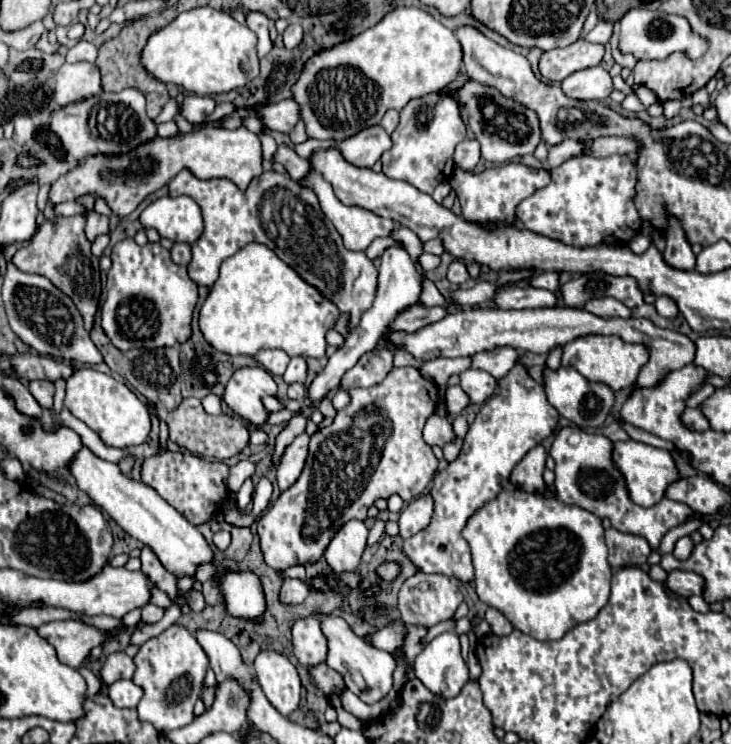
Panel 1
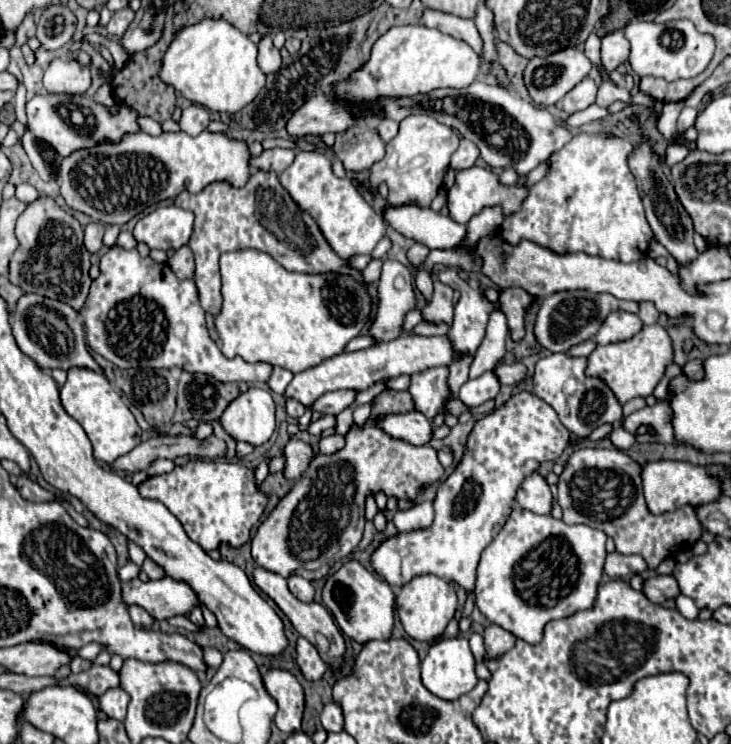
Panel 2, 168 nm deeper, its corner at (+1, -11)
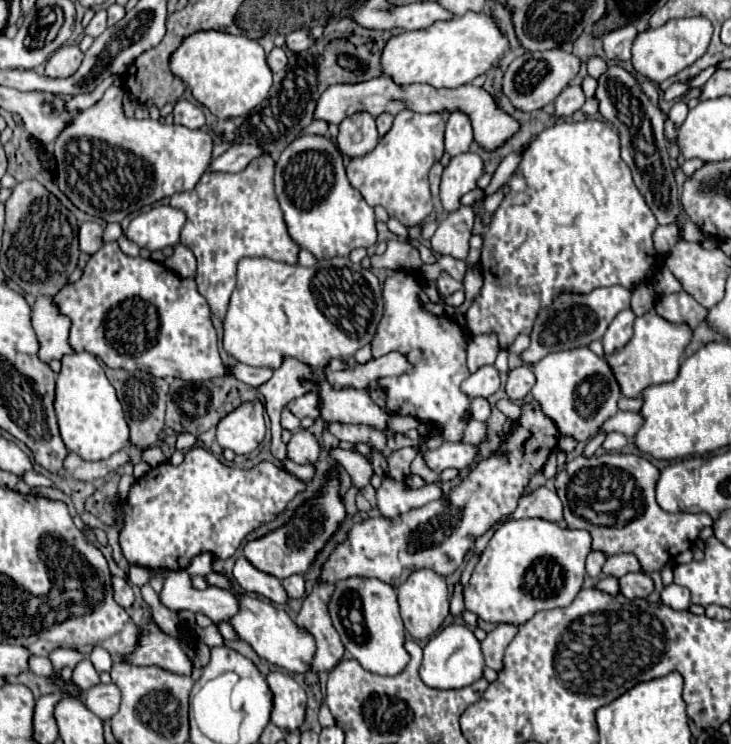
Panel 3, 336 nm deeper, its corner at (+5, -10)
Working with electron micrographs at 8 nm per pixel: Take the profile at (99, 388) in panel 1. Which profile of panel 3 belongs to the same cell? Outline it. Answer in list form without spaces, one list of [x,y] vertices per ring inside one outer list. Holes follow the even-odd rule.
[[[86,353],[62,357],[62,371],[56,379],[54,411],[58,427],[68,451],[78,453],[86,461],[108,459],[110,455],[130,447],[130,427],[114,387],[106,379],[98,359]]]

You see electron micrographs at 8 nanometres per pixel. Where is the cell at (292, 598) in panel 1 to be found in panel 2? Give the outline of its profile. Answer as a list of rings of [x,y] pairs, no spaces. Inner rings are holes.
[[[290,576],[288,578],[288,586],[290,586],[290,592],[298,600],[312,602],[312,598],[314,598],[314,586],[306,578],[302,578],[302,576]]]

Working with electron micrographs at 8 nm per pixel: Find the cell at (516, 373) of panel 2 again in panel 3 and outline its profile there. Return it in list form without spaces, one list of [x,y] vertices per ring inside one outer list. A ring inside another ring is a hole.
[[[520,365],[520,367],[516,367],[508,373],[506,393],[512,401],[518,401],[518,399],[524,399],[530,393],[532,385],[534,385],[532,369],[528,365]]]

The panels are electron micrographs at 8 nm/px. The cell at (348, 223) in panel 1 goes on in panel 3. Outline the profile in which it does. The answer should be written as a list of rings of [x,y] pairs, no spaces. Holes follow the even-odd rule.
[[[304,135],[294,139],[276,163],[274,183],[292,239],[318,259],[344,257],[358,247],[366,249],[376,243],[374,209],[348,183],[342,153],[328,137]]]

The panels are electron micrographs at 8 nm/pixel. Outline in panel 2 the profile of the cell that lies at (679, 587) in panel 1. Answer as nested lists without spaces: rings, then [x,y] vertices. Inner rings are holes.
[[[648,576],[642,582],[642,594],[654,604],[662,604],[668,598],[676,598],[680,594],[680,588],[674,576]]]

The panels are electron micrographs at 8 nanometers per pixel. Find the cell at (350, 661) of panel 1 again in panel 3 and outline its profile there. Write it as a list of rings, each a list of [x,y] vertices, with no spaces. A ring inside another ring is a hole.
[[[238,557],[232,577],[236,577],[238,585],[246,591],[246,593],[258,593],[266,599],[270,599],[272,603],[278,605],[286,605],[288,603],[288,593],[282,587],[282,581],[276,579],[274,575],[268,575],[260,569],[256,569],[246,557]],[[236,573],[236,575],[234,575]]]

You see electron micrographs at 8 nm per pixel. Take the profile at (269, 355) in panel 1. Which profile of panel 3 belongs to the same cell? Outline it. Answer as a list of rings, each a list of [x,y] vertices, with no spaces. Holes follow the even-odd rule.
[[[116,241],[104,243],[102,249],[90,257],[88,265],[84,267],[84,275],[54,295],[54,303],[72,319],[70,345],[74,351],[88,351],[100,357],[108,367],[126,371],[140,369],[152,373],[154,377],[178,377],[184,381],[208,381],[230,375],[230,367],[222,363],[216,347],[210,307],[198,293],[194,279],[182,279],[166,265],[152,259],[130,257],[118,247]]]

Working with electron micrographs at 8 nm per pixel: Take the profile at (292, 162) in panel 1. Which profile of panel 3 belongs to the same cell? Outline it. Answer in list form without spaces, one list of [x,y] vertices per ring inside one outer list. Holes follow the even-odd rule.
[[[232,145],[224,155],[216,157],[210,165],[210,171],[222,171],[222,173],[238,173],[248,167],[248,163],[266,151],[262,147],[250,147],[250,145]]]

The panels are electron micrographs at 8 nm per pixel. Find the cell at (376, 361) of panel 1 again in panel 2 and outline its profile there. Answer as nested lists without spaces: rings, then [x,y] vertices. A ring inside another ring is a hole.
[[[338,390],[338,392],[326,392],[322,394],[310,408],[320,414],[340,414],[344,408],[348,408],[354,402],[356,392],[352,390]]]

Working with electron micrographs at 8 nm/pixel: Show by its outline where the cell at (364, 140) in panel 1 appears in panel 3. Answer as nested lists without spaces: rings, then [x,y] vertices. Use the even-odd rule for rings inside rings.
[[[352,115],[340,123],[338,149],[342,155],[356,159],[364,157],[378,145],[380,137],[376,133],[376,121],[372,115]]]

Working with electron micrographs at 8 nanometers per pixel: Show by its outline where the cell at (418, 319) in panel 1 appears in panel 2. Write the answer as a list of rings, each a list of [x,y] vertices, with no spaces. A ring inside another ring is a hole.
[[[440,280],[434,282],[434,296],[428,306],[424,306],[424,318],[430,322],[446,322],[448,326],[452,324],[452,314],[454,314],[454,304],[452,304],[452,288],[442,284]]]

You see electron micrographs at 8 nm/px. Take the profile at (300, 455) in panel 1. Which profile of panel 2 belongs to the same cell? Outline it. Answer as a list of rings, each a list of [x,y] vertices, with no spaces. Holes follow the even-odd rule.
[[[290,438],[290,442],[286,444],[286,450],[284,450],[284,456],[286,456],[284,476],[296,480],[308,468],[314,454],[312,454],[310,444],[306,444],[304,440],[298,440],[298,438]]]

